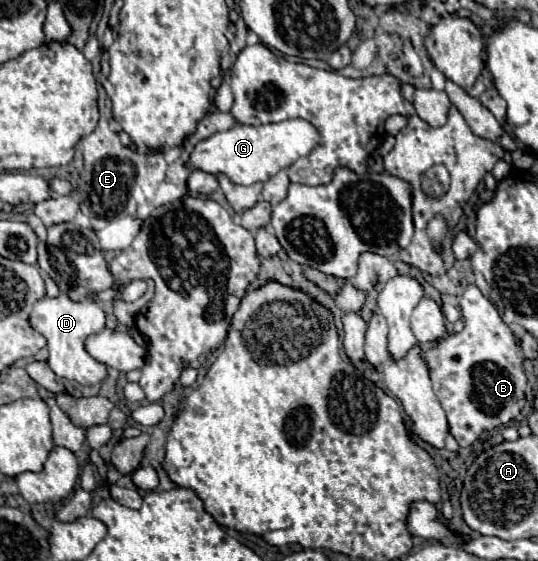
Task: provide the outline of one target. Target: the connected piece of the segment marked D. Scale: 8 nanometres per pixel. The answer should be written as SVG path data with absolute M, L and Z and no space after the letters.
M59 294L55 298L45 296L33 304L29 324L35 332L45 336L47 350L49 350L49 366L59 378L75 380L83 386L93 386L93 384L99 384L107 376L105 366L101 366L101 362L91 358L83 344L83 340L89 334L97 334L105 328L105 314L93 300L75 302L65 294Z

